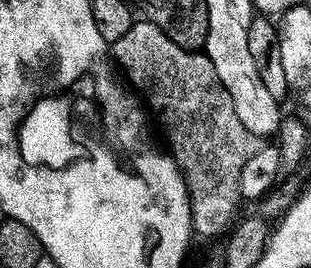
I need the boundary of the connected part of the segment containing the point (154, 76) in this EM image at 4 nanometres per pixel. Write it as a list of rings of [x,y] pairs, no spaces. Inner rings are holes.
[[[141,19],[141,24],[140,21],[133,23],[132,28],[123,38],[111,44],[110,56],[118,65],[119,71],[126,77],[127,83],[146,101],[147,107],[151,109],[154,116],[156,111],[156,116],[160,119],[165,134],[168,135],[167,147],[176,159],[175,167],[180,169],[181,177],[188,188],[191,231],[197,237],[199,235],[222,235],[223,237],[229,231],[233,221],[237,219],[236,207],[242,204],[240,178],[233,172],[243,168],[254,154],[258,154],[264,148],[265,137],[256,136],[242,126],[231,95],[215,73],[214,64],[210,58],[203,51],[178,46],[178,42],[171,40],[164,31],[154,26],[148,19]],[[231,172],[232,177],[224,180]],[[211,176],[217,176],[220,180],[208,180]],[[212,191],[220,192],[220,196],[212,196]]]

